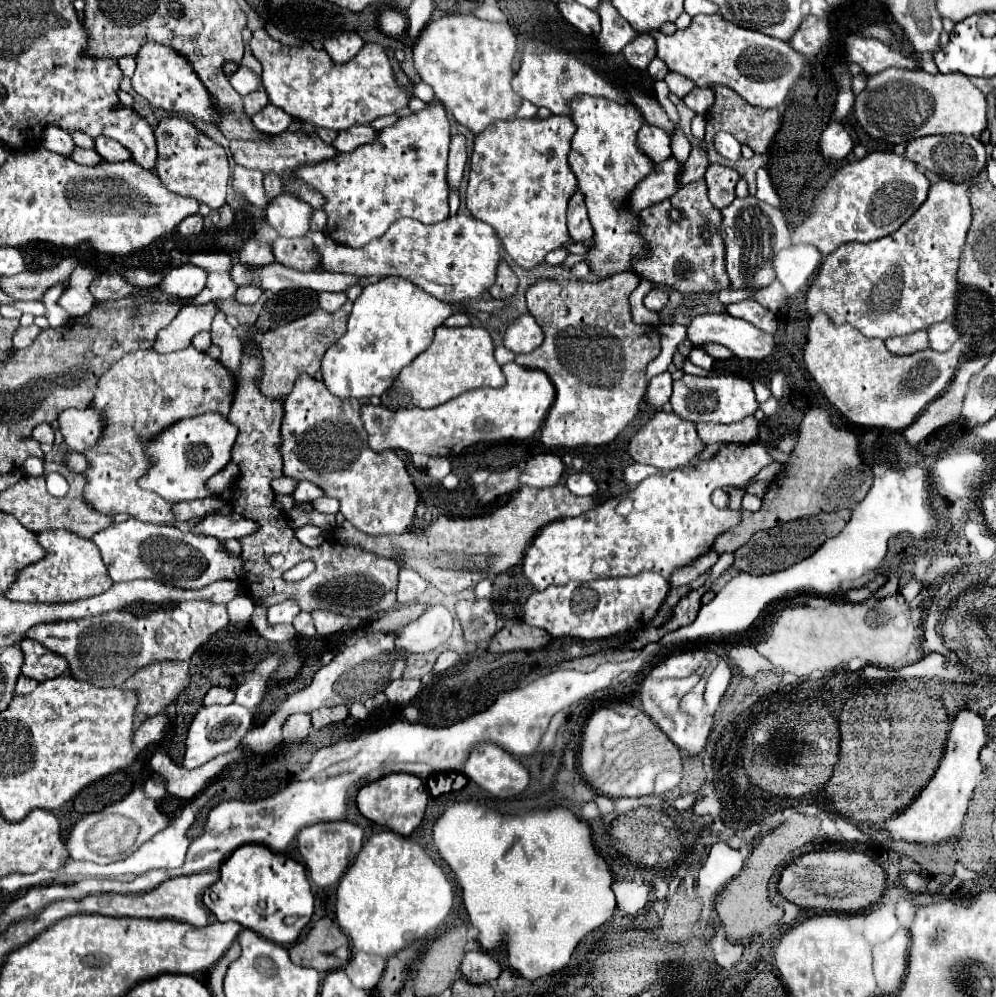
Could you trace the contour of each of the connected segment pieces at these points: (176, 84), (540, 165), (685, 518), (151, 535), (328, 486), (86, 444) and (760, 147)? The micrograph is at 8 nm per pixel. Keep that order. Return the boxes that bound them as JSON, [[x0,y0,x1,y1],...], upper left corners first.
[[132,43,228,127],[466,115,576,269],[522,443,774,591],[94,519,242,589],[282,375,418,533],[60,407,104,453],[704,87,780,155]]

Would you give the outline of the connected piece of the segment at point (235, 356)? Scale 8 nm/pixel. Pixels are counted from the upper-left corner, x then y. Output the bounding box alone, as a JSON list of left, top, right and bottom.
[212,311,242,375]

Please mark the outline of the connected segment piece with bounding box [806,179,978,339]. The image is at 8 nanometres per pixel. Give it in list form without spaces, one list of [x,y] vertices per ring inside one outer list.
[[[972,179],[972,183],[952,183],[952,181],[940,181],[936,185],[930,187],[928,191],[928,199],[920,205],[920,209],[898,229],[894,231],[892,235],[888,237],[882,237],[878,241],[872,241],[872,243],[846,243],[846,245],[840,245],[832,255],[828,255],[816,275],[816,279],[812,281],[808,293],[806,293],[806,311],[808,315],[816,315],[816,313],[826,313],[830,317],[830,321],[834,325],[852,325],[856,327],[858,331],[862,331],[862,335],[866,337],[876,337],[876,339],[888,339],[888,337],[894,337],[894,335],[912,335],[914,331],[922,331],[934,323],[940,323],[940,321],[946,321],[950,319],[954,313],[956,313],[956,305],[958,305],[958,299],[956,299],[956,293],[958,293],[958,265],[960,265],[960,255],[962,255],[962,249],[964,249],[964,239],[966,239],[966,233],[972,225],[972,209],[970,209],[970,201],[968,201],[968,189],[976,183],[978,179]]]

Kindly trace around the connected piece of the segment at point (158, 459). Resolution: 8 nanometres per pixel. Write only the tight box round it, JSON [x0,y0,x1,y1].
[138,413,238,503]

